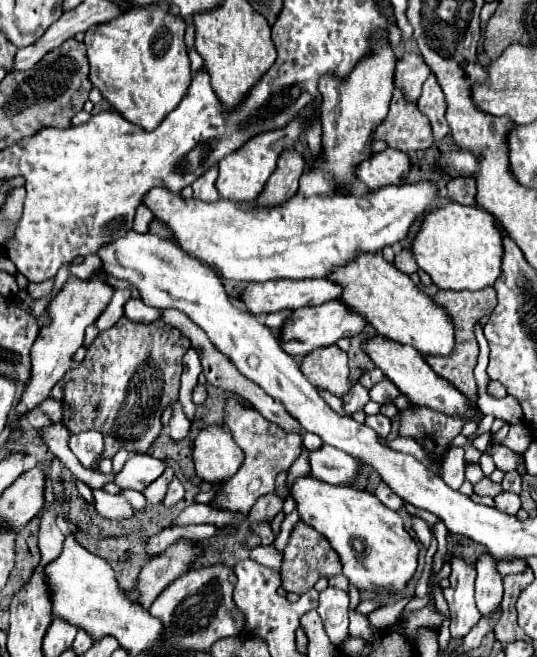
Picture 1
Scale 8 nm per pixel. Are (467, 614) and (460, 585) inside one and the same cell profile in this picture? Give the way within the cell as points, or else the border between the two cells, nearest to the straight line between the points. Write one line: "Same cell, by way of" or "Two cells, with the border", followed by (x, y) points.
Same cell, by way of (461, 600)

